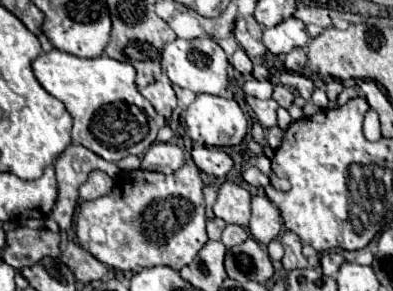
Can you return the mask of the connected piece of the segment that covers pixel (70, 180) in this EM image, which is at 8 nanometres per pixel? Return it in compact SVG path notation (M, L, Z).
M69 145L55 161L59 195L57 195L57 203L51 211L51 215L57 221L61 231L71 229L75 205L79 199L79 187L87 181L87 175L93 169L103 169L111 177L117 177L117 173L119 173L119 167L115 163L101 159L99 155L91 153L83 145Z

